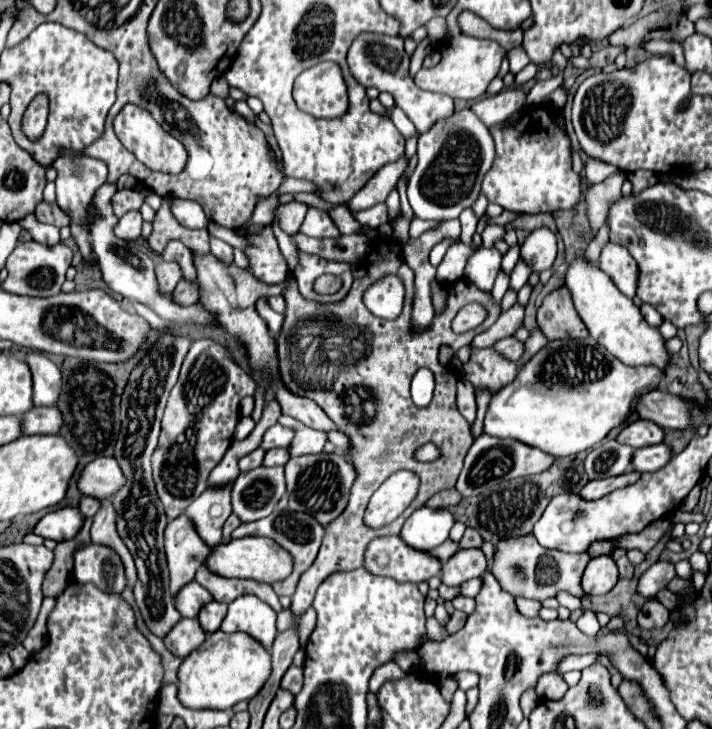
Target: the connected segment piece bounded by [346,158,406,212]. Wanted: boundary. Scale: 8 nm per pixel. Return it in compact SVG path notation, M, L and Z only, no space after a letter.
M402 158L400 162L392 162L392 166L384 166L384 170L380 170L380 174L376 174L376 178L372 178L372 182L368 186L364 186L364 190L360 190L352 200L346 202L350 212L360 212L360 210L368 210L378 202L384 202L388 192L396 186L398 178L402 176L406 168L406 158Z

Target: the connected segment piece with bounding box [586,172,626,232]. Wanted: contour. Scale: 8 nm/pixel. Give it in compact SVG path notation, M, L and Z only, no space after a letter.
M618 172L614 176L610 176L608 180L594 184L594 188L586 193L587 214L590 214L594 232L604 224L608 208L621 197L624 180L626 180L624 172Z

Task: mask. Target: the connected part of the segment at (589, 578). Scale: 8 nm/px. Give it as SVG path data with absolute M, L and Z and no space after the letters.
M610 556L592 558L582 576L582 588L588 596L608 594L618 580L618 568Z

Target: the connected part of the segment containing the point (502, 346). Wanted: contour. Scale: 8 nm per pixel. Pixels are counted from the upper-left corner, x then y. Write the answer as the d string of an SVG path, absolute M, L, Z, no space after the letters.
M510 336L510 338L502 338L502 340L498 340L496 344L494 344L494 350L502 356L504 354L504 358L506 360L518 360L520 358L520 354L522 354L522 350L524 350L524 344L522 342L518 342L514 336Z

